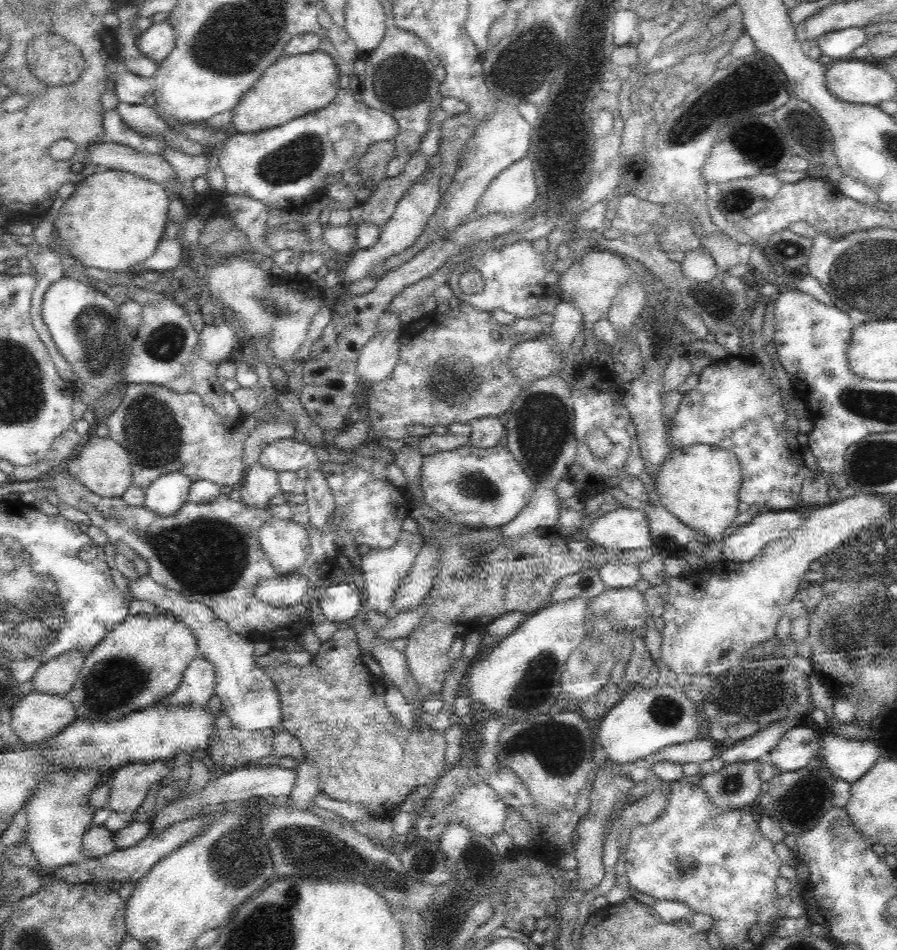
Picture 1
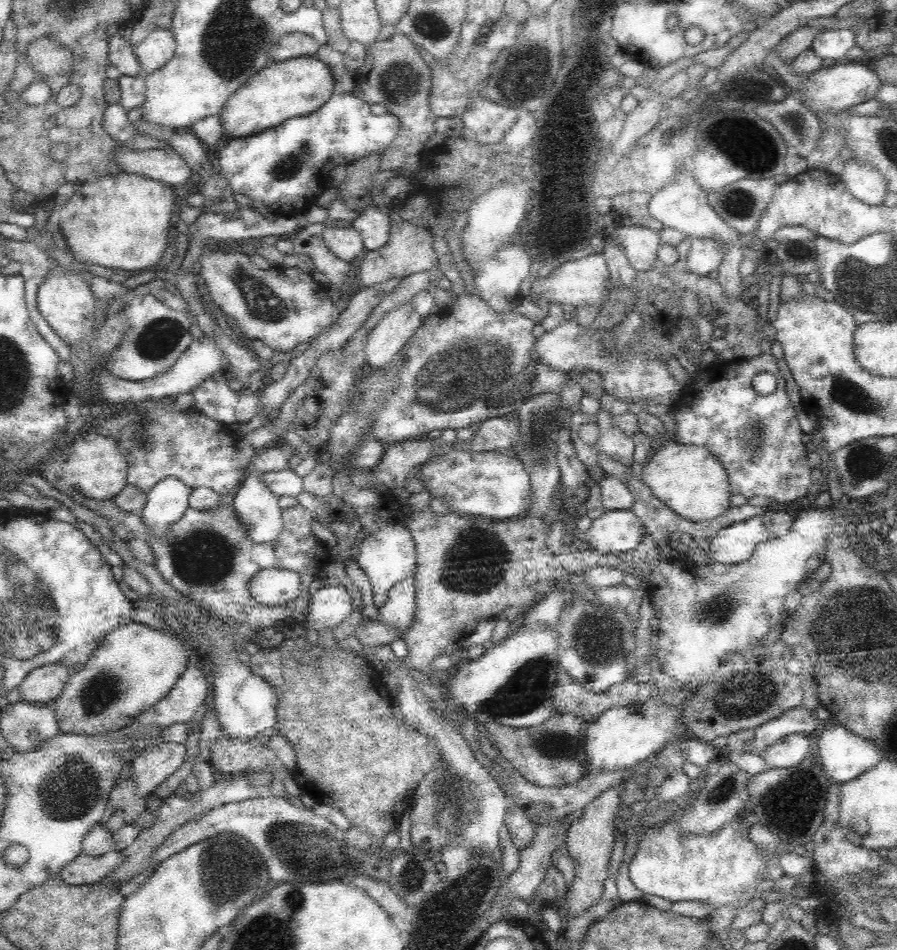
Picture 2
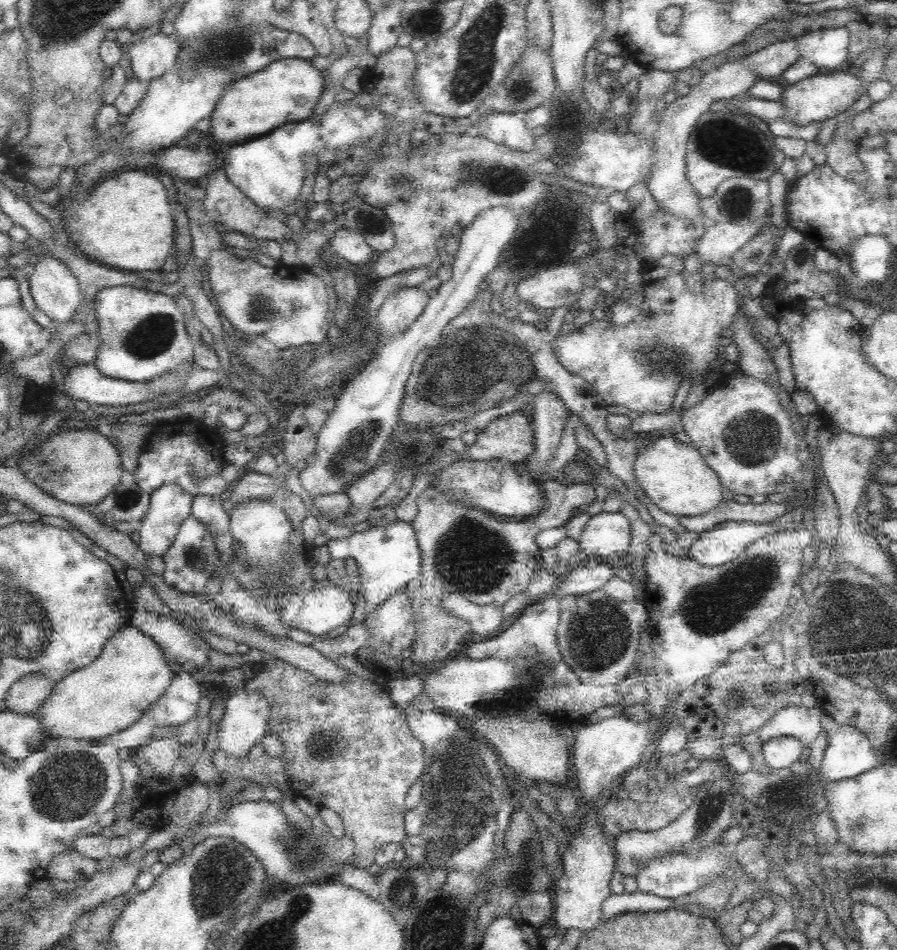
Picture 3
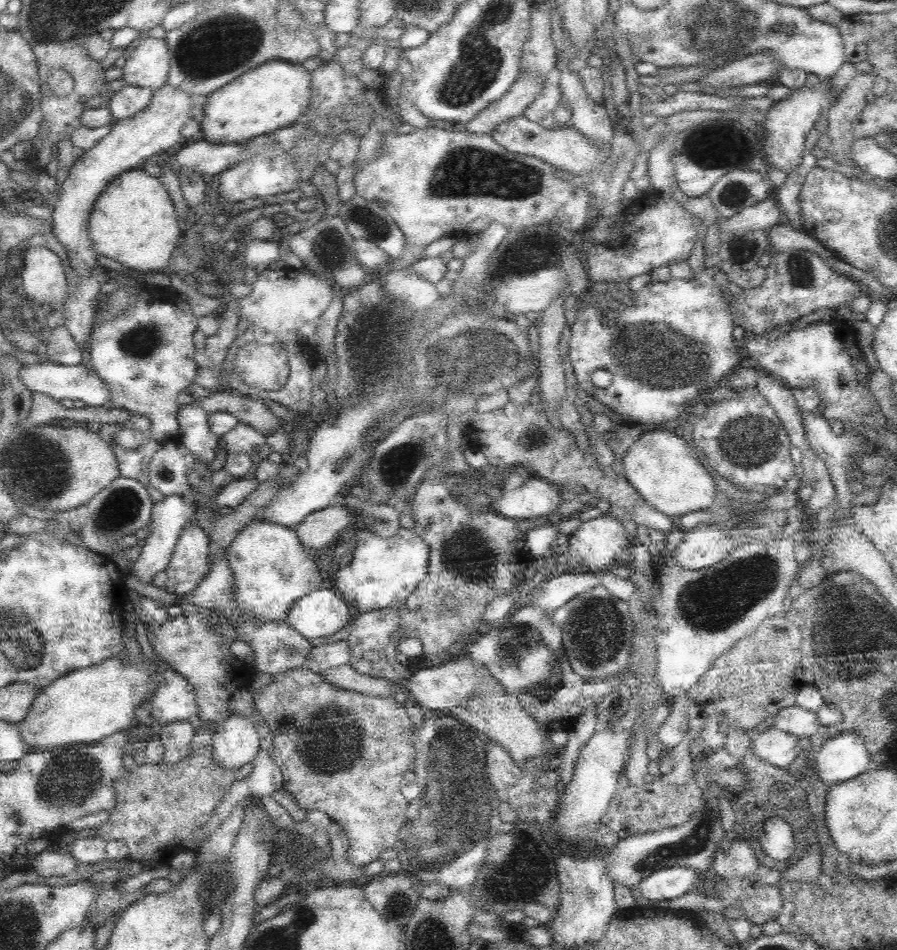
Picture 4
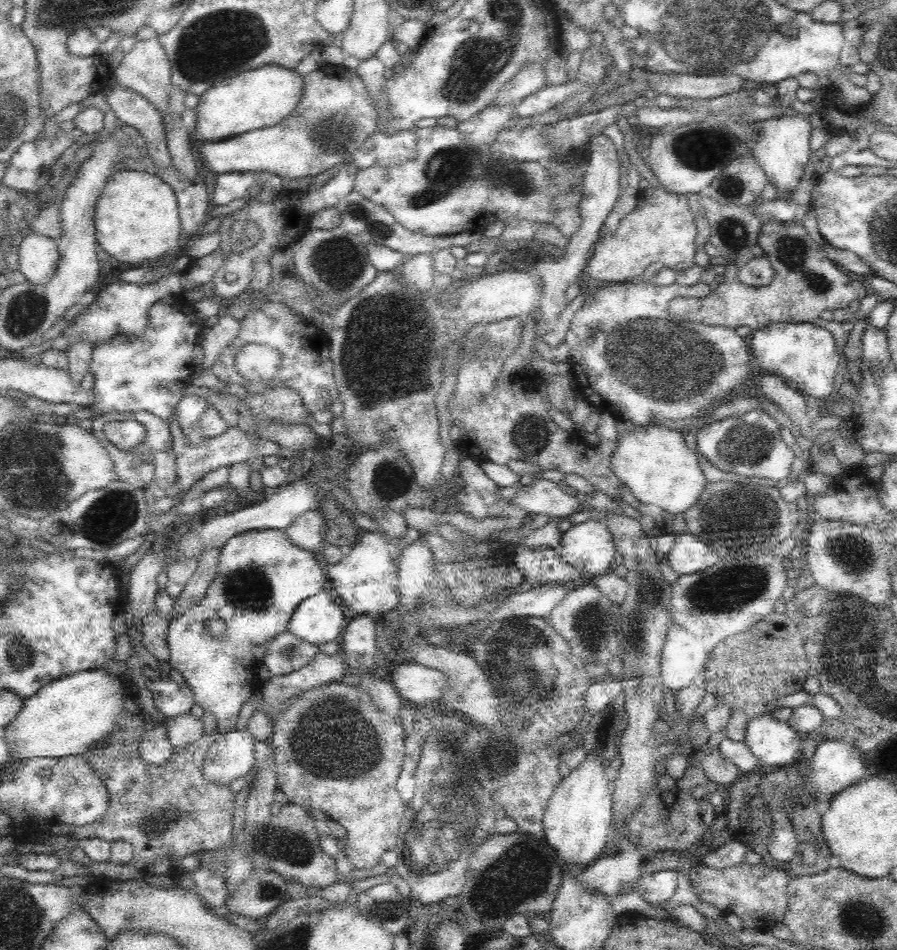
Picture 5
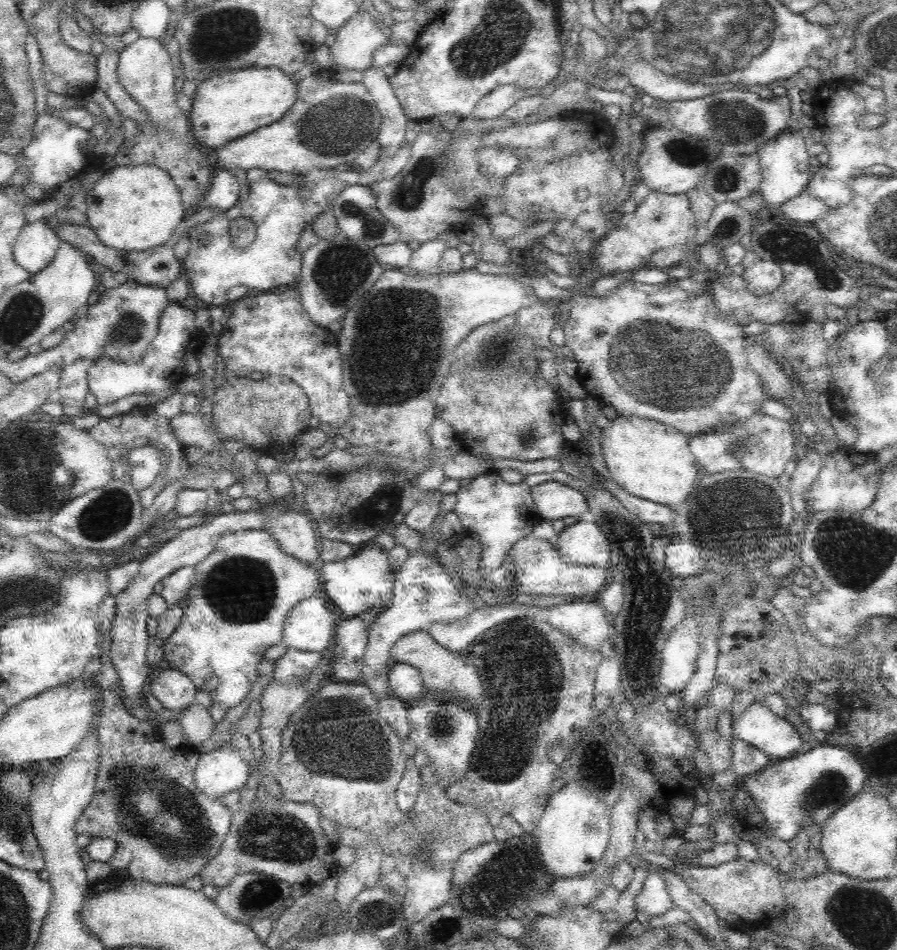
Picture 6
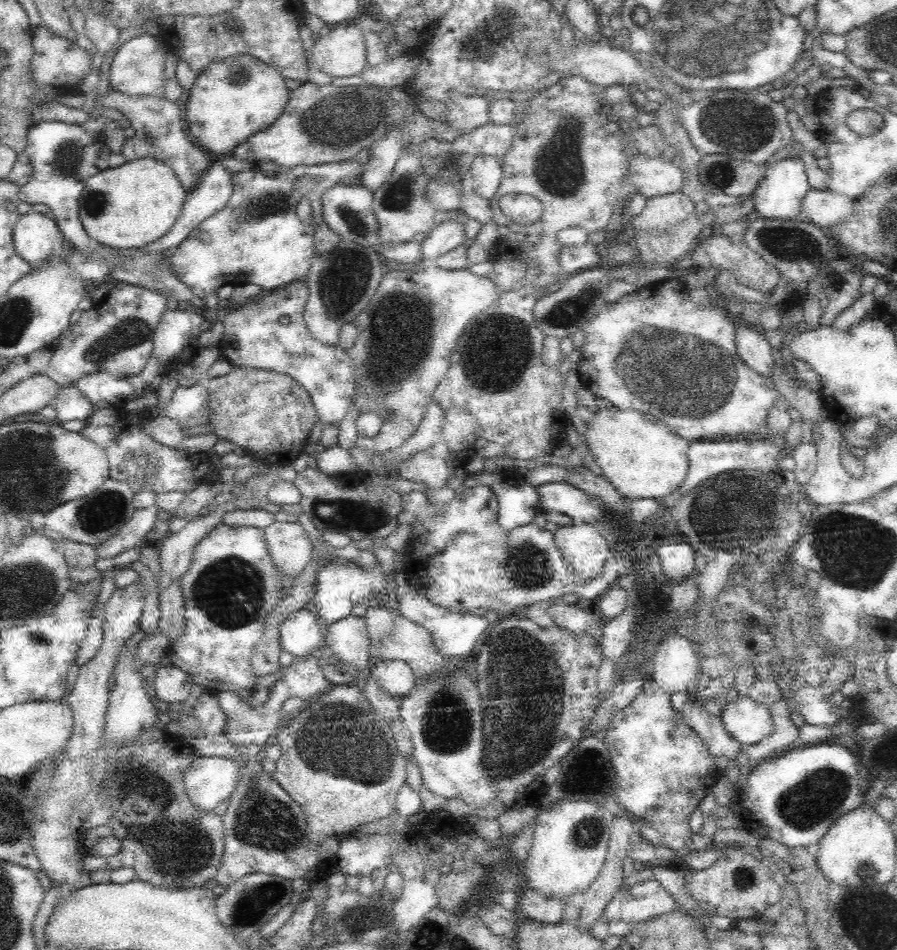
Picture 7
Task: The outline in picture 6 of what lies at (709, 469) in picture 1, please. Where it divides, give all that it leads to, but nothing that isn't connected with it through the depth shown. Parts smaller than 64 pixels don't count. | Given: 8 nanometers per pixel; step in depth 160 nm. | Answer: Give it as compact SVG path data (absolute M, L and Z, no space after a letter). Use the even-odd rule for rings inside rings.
M619 415L616 419L610 420L605 427L602 427L600 432L601 452L609 474L626 492L669 507L677 505L690 494L690 490L693 489L693 484L700 474L691 448L688 448L689 435L682 434L682 432L678 432L662 422L656 422L652 418Z

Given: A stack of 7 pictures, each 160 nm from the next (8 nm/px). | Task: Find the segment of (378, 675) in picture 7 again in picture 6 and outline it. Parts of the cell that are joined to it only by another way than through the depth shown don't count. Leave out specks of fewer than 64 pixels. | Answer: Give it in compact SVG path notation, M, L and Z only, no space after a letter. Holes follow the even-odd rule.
M404 663L389 668L388 684L391 695L404 702L412 702L425 693L418 669Z

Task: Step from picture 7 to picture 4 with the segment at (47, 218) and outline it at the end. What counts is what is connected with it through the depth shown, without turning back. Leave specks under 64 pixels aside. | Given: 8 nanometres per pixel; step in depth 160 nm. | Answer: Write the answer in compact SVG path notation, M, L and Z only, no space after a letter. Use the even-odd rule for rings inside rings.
M47 246L28 247L22 252L19 266L26 298L46 305L58 305L67 298L68 288L64 265Z

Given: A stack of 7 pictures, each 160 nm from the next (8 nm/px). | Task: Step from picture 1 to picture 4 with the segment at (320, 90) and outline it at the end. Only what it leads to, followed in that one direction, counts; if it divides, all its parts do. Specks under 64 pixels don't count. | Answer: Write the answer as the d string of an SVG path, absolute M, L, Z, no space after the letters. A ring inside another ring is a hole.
M266 62L214 90L203 102L201 132L208 142L244 142L296 122L310 104L310 71L302 64Z

